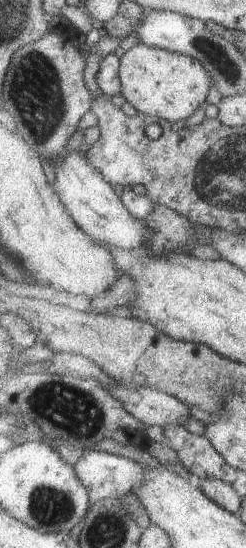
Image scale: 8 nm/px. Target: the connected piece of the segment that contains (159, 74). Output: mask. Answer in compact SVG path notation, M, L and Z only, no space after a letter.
M141 42L119 59L122 97L138 112L177 123L189 119L205 103L211 89L210 73L201 61Z

